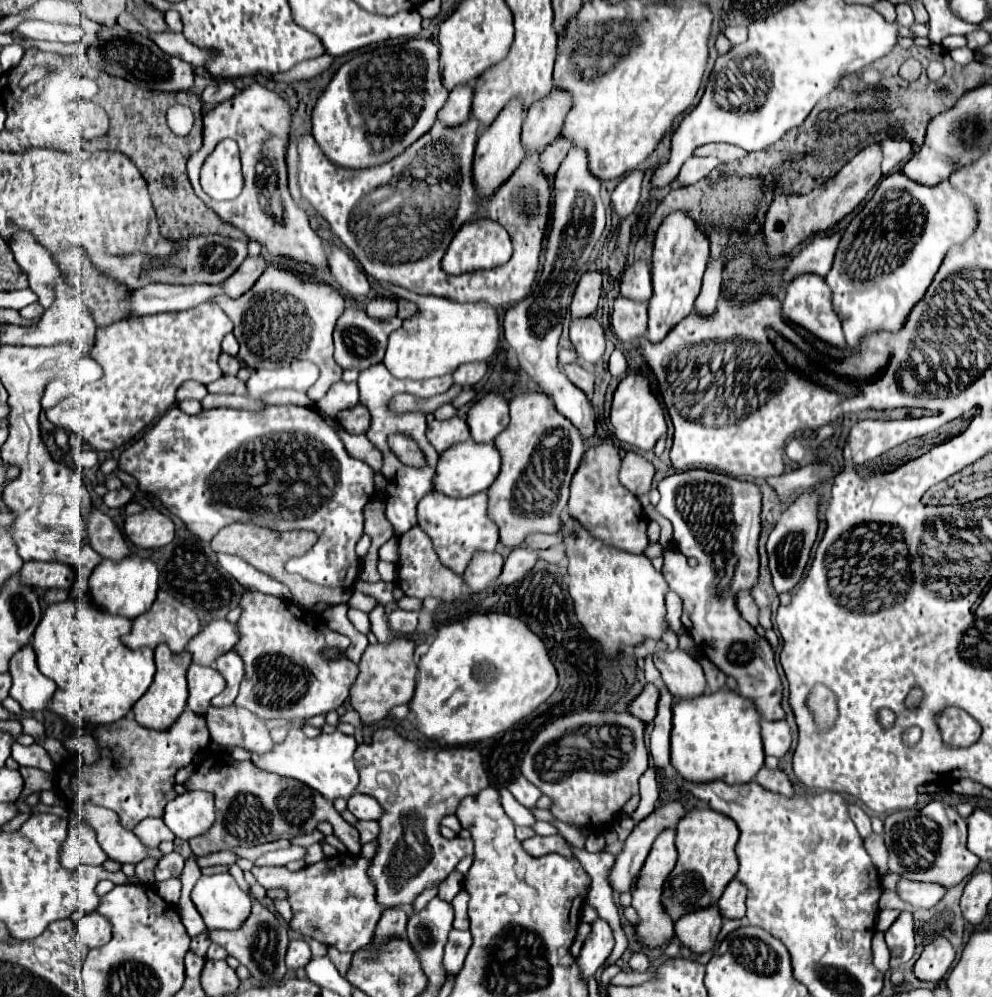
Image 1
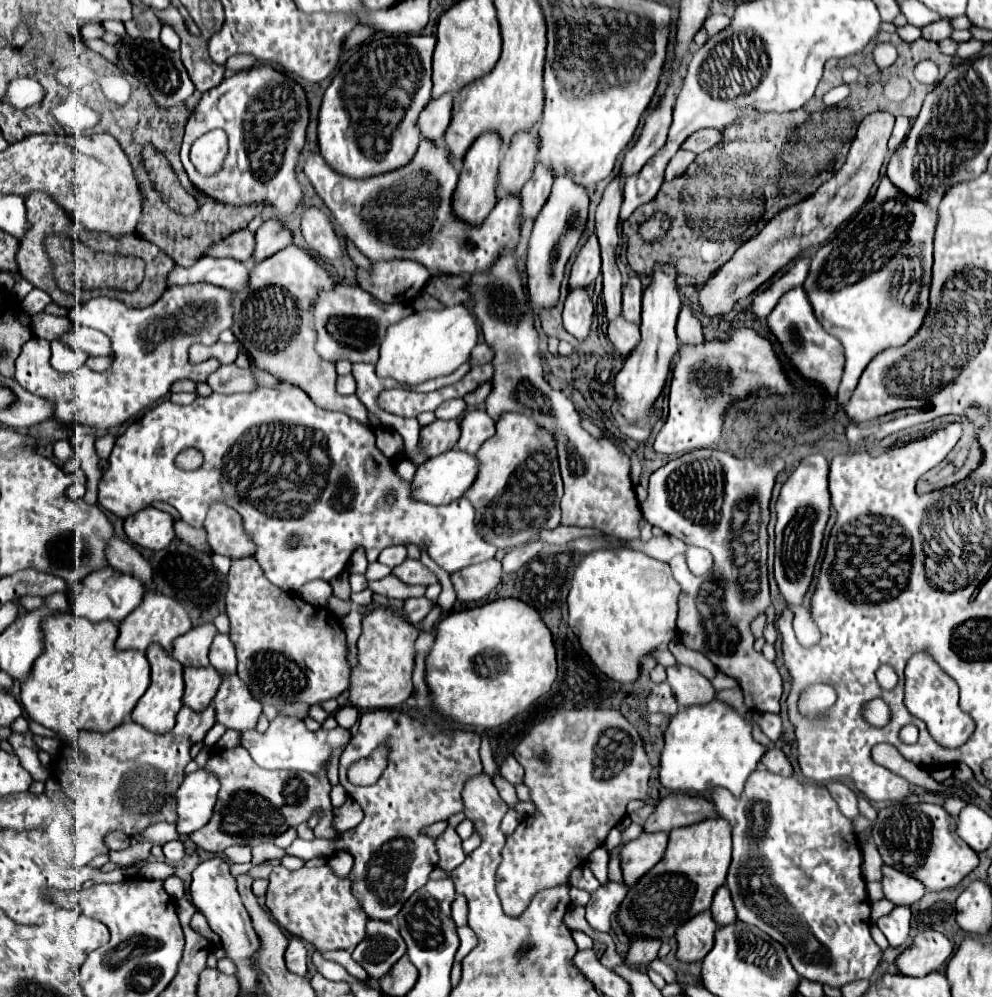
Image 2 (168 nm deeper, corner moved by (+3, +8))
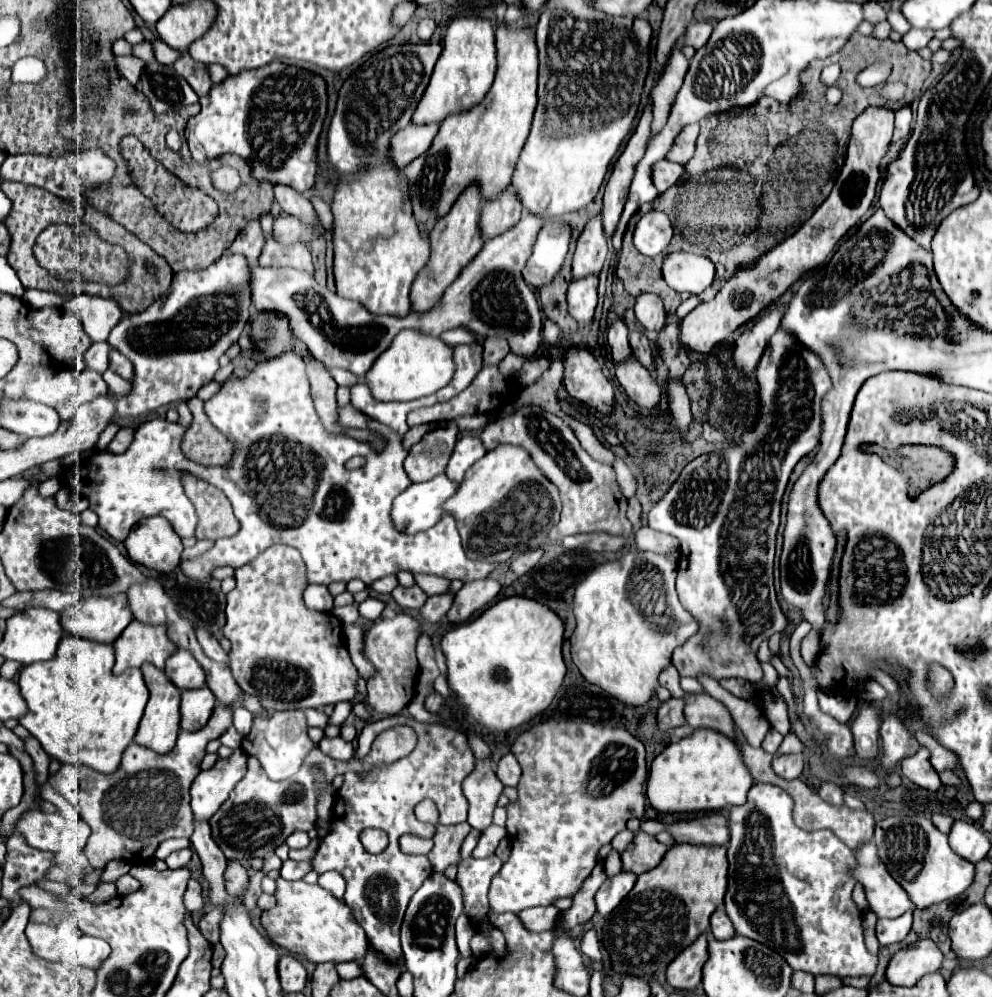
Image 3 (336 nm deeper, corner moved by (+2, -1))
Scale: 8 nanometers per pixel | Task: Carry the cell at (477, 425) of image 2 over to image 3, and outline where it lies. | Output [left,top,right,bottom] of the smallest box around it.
[446,435,486,481]

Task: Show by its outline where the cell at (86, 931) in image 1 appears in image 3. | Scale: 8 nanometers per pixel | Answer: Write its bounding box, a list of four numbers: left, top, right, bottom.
[74,935,110,969]

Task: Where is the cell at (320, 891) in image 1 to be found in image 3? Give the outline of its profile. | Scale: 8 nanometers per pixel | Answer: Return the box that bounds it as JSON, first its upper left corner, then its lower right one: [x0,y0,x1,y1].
[262,877,368,963]

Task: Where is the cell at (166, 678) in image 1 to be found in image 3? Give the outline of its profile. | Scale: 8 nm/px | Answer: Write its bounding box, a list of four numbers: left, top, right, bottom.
[134,665,182,753]

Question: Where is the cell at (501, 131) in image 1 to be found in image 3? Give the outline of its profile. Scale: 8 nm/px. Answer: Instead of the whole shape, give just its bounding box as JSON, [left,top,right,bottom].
[412,183,482,311]

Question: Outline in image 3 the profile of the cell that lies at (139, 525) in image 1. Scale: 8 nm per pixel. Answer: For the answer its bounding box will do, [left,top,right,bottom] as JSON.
[124,517,182,571]

